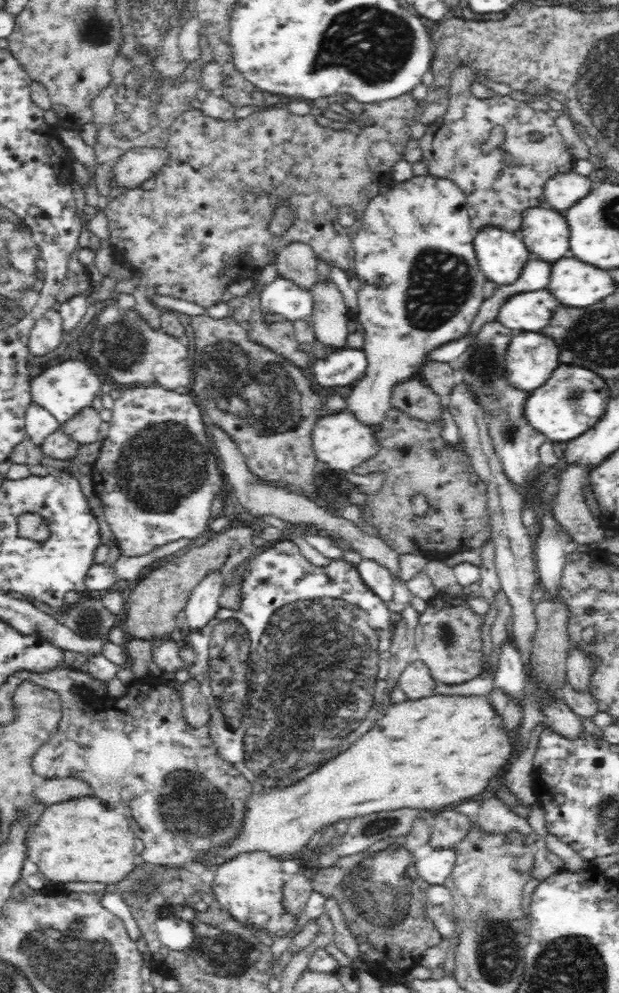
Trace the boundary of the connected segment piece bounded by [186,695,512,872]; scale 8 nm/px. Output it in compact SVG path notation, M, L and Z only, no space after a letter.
M434 695L418 700L407 698L404 702L388 705L372 728L352 742L348 750L340 752L300 782L286 788L272 788L272 782L251 787L246 794L243 816L235 836L226 842L216 842L196 850L186 863L202 864L207 870L215 872L222 864L246 853L259 851L275 857L290 856L303 850L321 836L328 826L335 826L341 820L348 823L370 814L399 810L406 806L438 811L446 805L485 795L480 792L486 791L484 788L488 786L488 780L512 758L512 744L508 742L506 732L500 728L500 718L496 718L490 704L488 697Z

